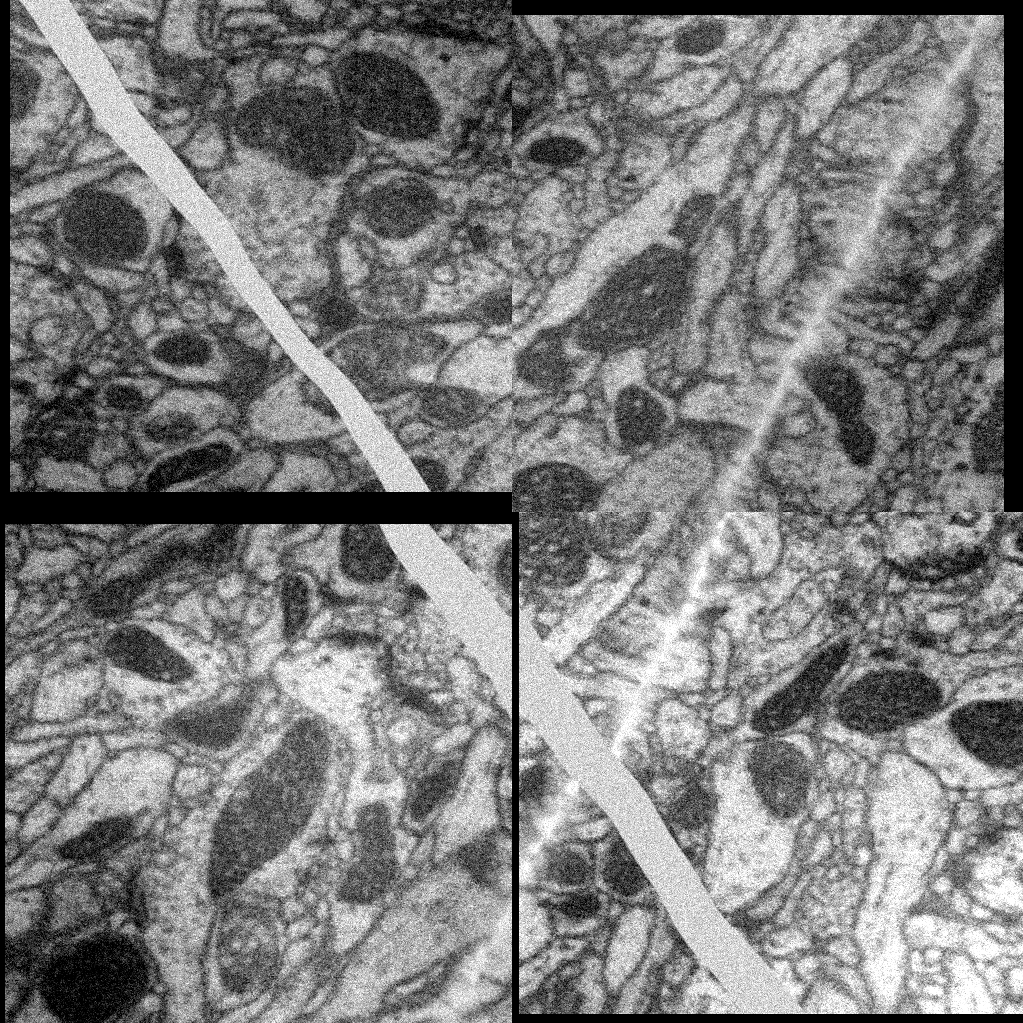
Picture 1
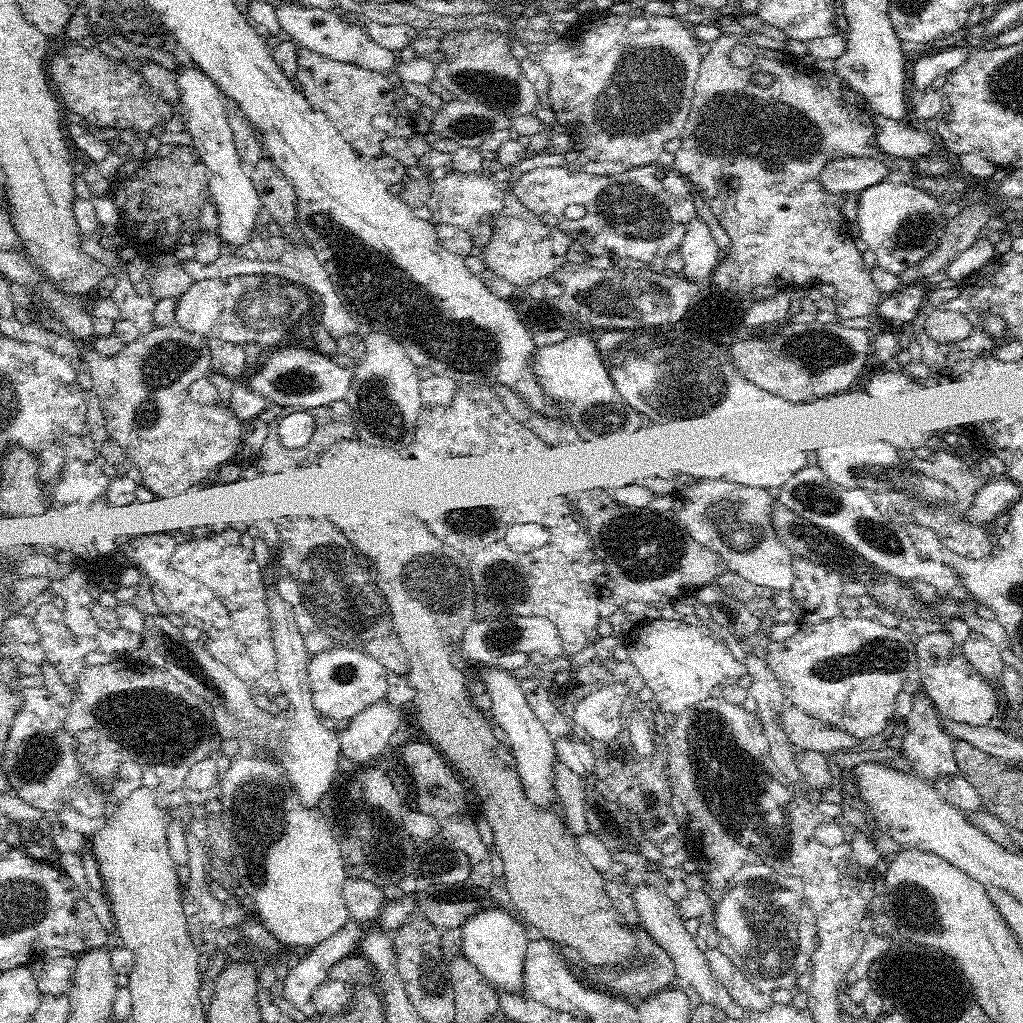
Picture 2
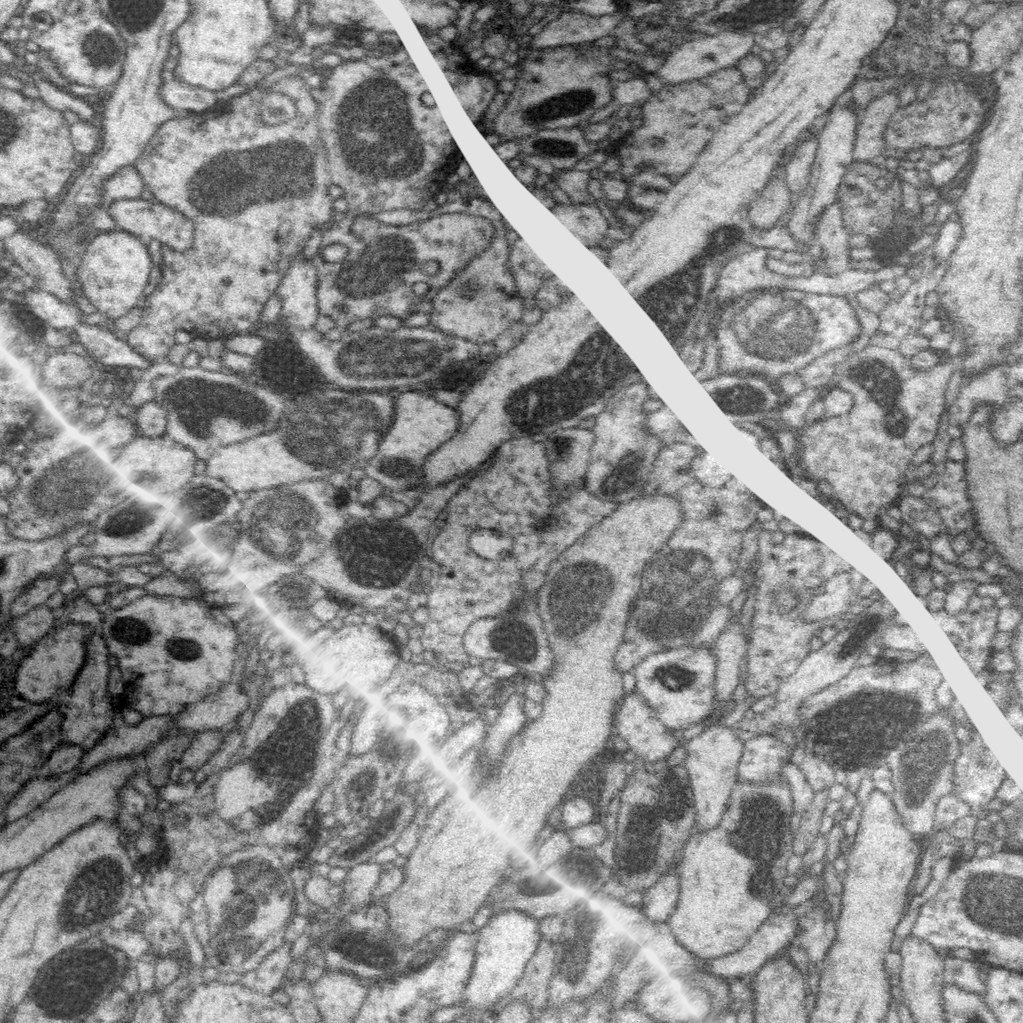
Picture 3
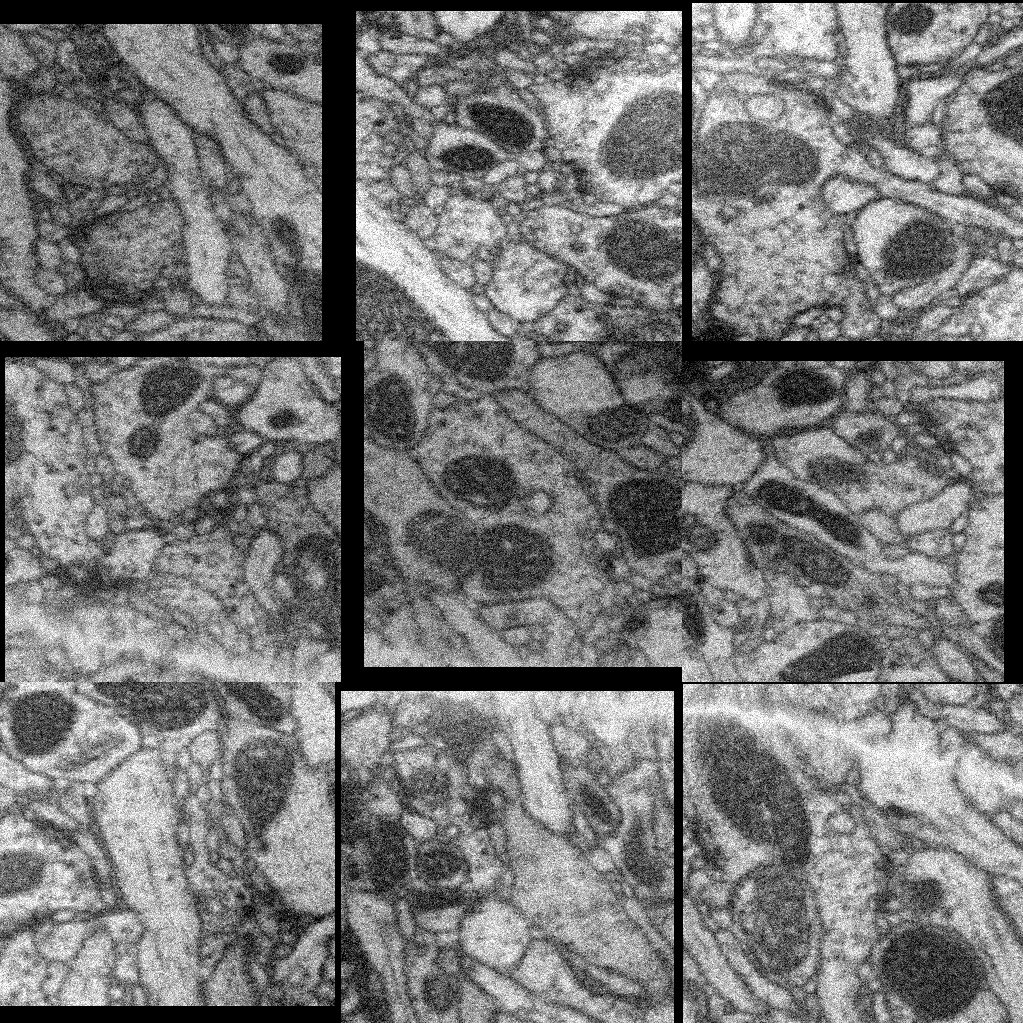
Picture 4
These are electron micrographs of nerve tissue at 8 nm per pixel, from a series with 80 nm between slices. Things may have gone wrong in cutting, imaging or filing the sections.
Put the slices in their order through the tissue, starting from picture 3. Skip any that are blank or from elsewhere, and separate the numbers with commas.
3, 2, 4, 1

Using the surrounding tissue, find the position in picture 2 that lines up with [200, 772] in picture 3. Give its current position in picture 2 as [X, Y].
[811, 789]

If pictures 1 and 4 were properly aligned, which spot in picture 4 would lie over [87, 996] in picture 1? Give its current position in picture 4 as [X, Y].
[934, 981]

